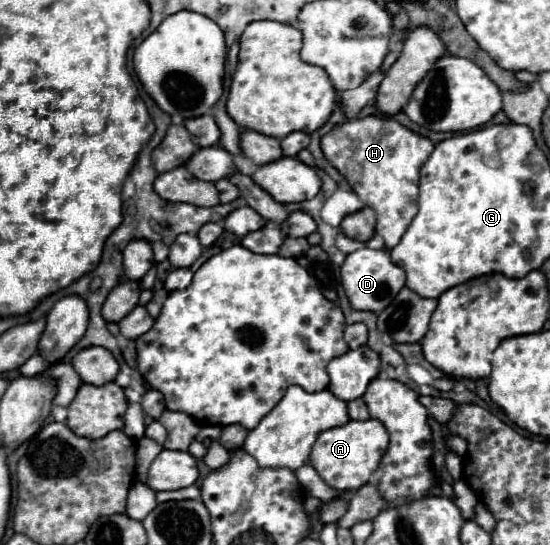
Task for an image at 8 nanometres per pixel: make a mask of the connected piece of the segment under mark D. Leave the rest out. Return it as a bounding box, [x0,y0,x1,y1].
[342,248,406,312]

